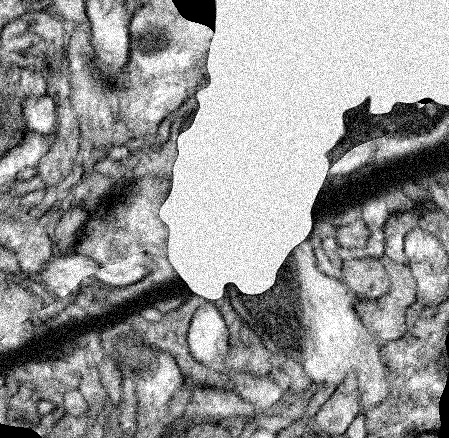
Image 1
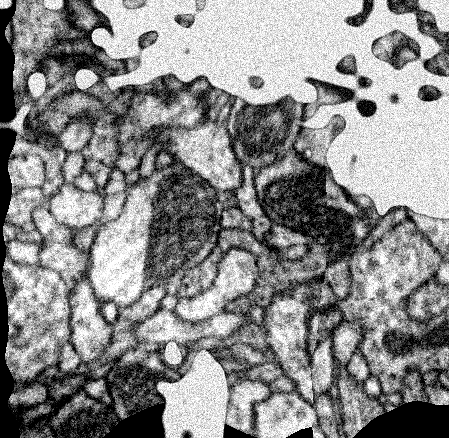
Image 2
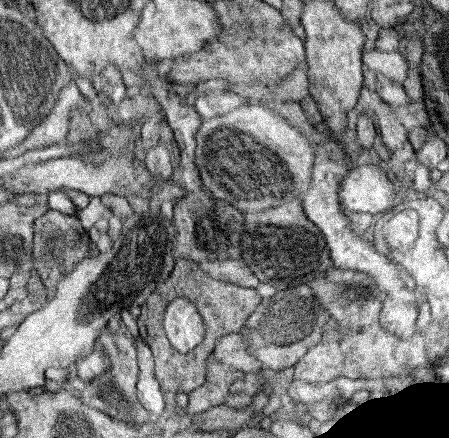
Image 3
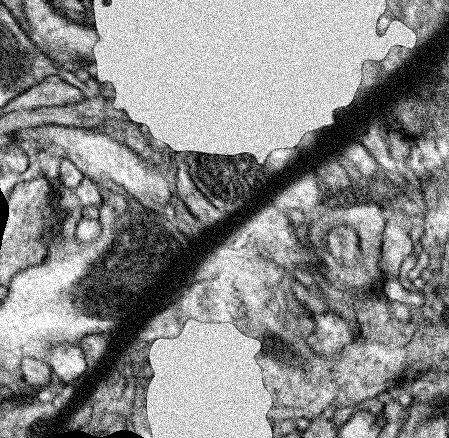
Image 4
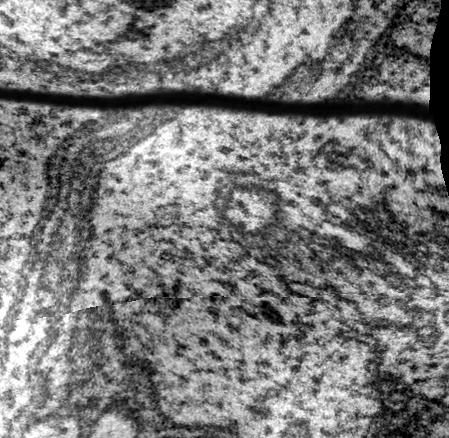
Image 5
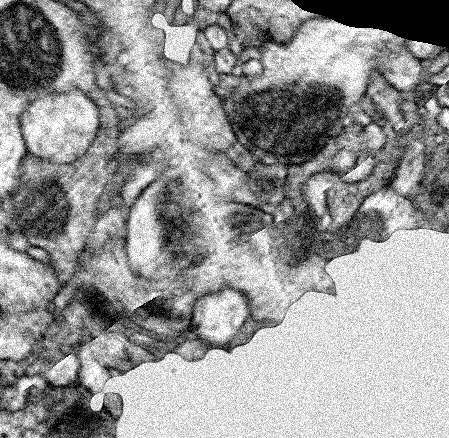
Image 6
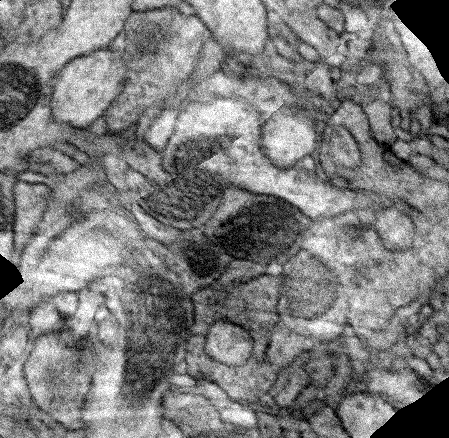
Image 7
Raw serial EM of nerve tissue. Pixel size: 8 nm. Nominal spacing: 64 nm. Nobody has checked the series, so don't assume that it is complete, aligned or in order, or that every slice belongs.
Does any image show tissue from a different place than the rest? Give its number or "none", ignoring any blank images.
5

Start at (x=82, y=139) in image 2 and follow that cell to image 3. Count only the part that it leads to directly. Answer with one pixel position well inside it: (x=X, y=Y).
(x=56, y=200)

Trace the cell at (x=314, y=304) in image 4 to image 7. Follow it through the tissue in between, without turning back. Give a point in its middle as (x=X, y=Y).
(x=350, y=220)

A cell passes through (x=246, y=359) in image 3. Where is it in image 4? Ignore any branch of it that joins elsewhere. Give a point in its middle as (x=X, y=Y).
(x=165, y=327)

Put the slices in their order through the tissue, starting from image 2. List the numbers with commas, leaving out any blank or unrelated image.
2, 1, 6, 4, 7, 3

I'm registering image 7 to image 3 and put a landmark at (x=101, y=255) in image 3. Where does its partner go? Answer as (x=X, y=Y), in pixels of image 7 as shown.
(x=115, y=350)

